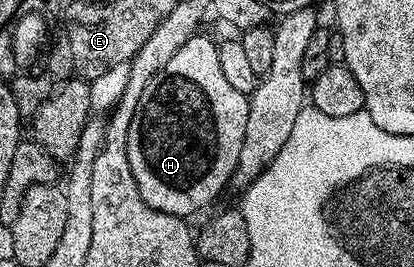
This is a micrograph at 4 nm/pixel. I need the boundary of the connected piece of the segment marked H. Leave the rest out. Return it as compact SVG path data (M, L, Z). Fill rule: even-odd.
M204 33L192 35L183 45L183 49L179 49L179 53L175 53L175 57L171 57L171 61L167 61L167 65L163 69L159 69L159 73L155 73L155 77L151 77L151 81L147 81L147 89L143 89L143 97L139 97L135 117L131 117L131 129L127 133L127 161L131 161L131 173L135 173L135 185L139 185L139 197L143 197L143 201L147 201L147 205L151 205L151 209L159 209L163 213L172 215L190 217L189 215L195 214L196 211L203 210L225 186L227 188L230 186L233 171L239 161L239 149L243 149L243 133L247 133L248 112L249 96L239 93L239 89L234 89L227 82L227 76L219 66L217 43L209 40Z

